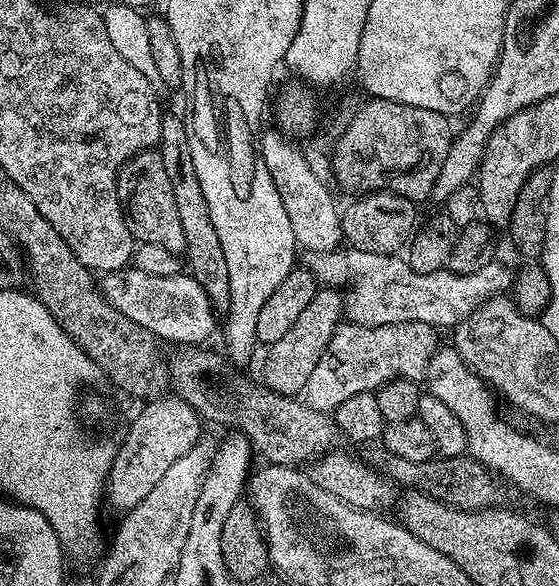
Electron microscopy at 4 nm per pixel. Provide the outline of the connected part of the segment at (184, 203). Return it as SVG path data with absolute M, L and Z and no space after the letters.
M164 115L161 126L161 138L157 151L161 162L165 162L165 174L169 174L169 182L173 186L173 199L177 201L177 215L181 217L181 227L185 230L185 264L189 267L189 275L205 290L216 309L226 309L229 298L229 269L225 266L225 253L221 251L221 241L217 239L217 229L213 227L213 218L209 218L209 206L205 206L205 194L201 194L201 182L197 182L197 174L193 170L193 154L190 148L191 132L183 125L179 116Z

